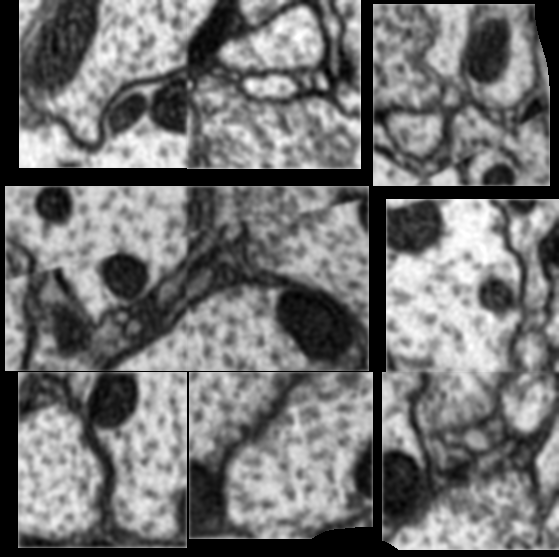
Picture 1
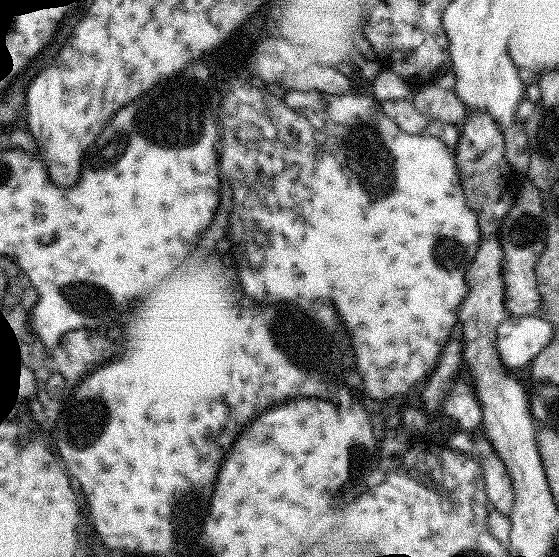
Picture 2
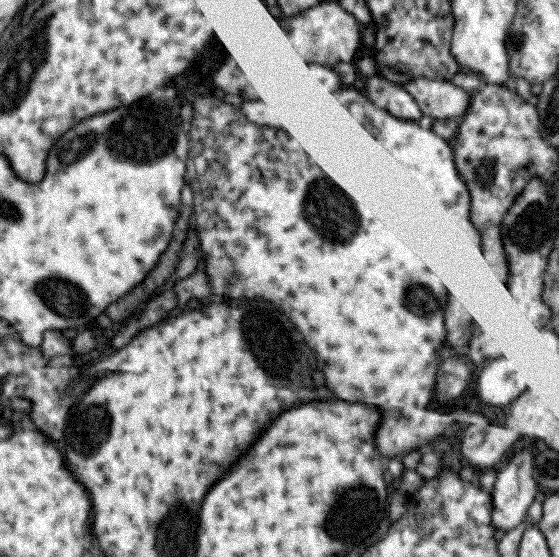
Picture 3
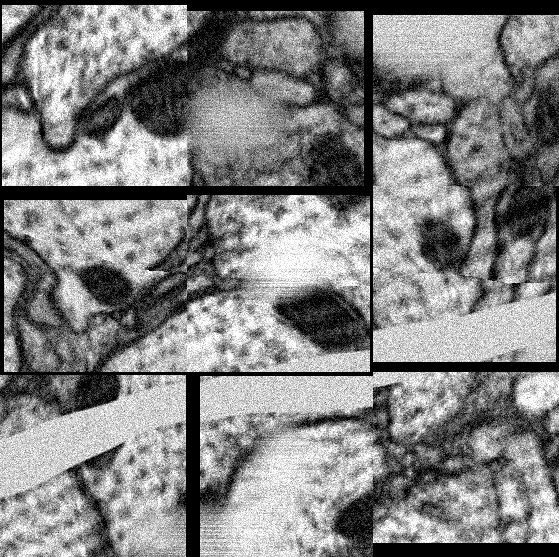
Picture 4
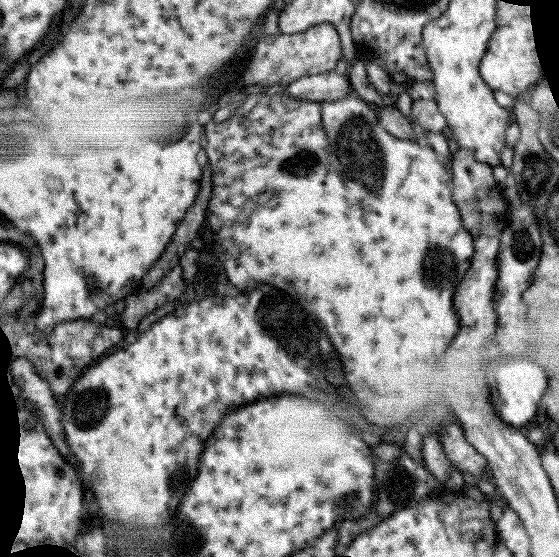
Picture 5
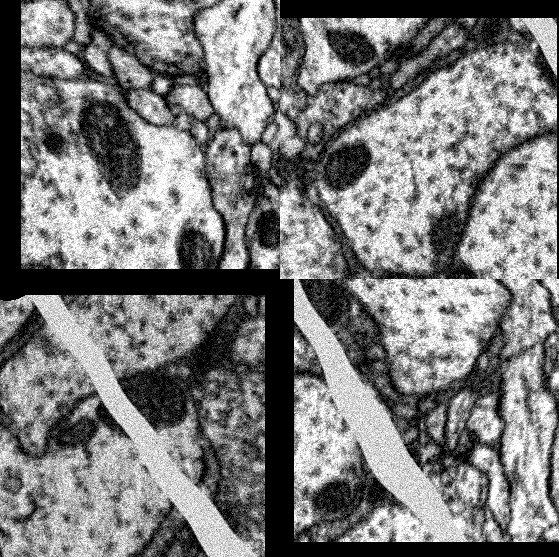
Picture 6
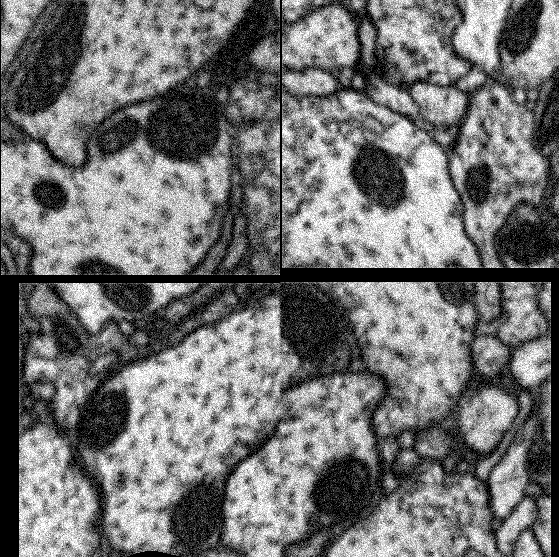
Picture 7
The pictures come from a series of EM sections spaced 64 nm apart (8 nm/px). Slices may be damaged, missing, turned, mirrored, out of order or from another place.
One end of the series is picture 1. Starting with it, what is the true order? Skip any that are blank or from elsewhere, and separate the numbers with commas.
1, 7, 3, 4, 2, 6, 5

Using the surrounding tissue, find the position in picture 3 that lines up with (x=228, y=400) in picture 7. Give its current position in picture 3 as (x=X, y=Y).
(x=208, y=419)

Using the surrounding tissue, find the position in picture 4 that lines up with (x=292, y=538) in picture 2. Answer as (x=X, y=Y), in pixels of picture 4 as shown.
(x=298, y=547)

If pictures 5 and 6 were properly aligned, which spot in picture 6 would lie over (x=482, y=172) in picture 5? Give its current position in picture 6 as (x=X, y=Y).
(x=236, y=158)

